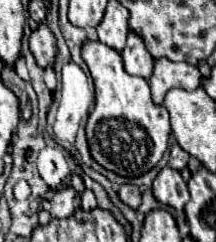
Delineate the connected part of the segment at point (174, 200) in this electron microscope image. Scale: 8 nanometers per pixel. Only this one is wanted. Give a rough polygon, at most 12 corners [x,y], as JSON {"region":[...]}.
{"region":[[164,167],[154,179],[158,203],[176,211],[188,203],[178,171]]}

